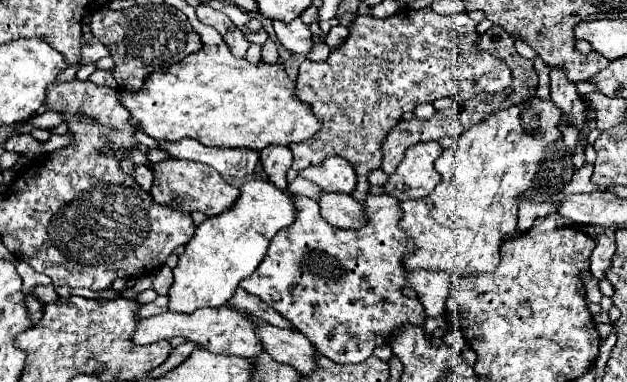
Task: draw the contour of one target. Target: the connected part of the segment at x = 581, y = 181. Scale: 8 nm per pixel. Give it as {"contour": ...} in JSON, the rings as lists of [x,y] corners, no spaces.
{"contour":[[[585,162],[575,174],[573,174],[573,180],[569,182],[569,186],[565,186],[561,190],[561,196],[569,196],[569,194],[581,194],[581,192],[596,192],[605,191],[607,187],[597,186],[589,182],[589,176],[591,174],[585,174],[585,170],[593,170],[593,164]]]}

